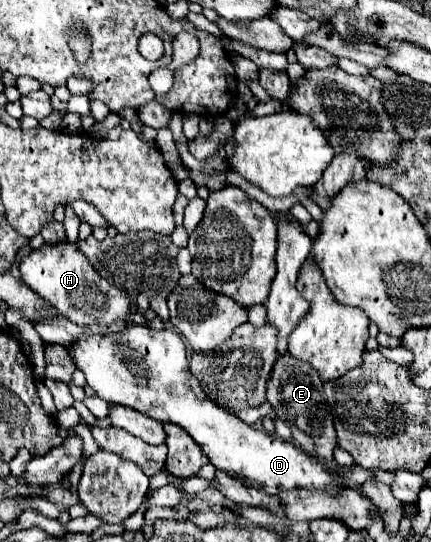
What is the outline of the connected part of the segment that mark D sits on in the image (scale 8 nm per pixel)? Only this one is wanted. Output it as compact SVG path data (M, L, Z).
M125 325L123 331L111 335L83 333L67 345L67 353L101 399L131 407L151 419L183 427L217 469L247 477L267 495L277 495L293 487L329 487L335 491L339 485L335 473L321 465L319 459L305 455L293 443L285 443L279 437L243 423L237 415L215 405L191 375L185 341L177 331L153 331L145 325Z

